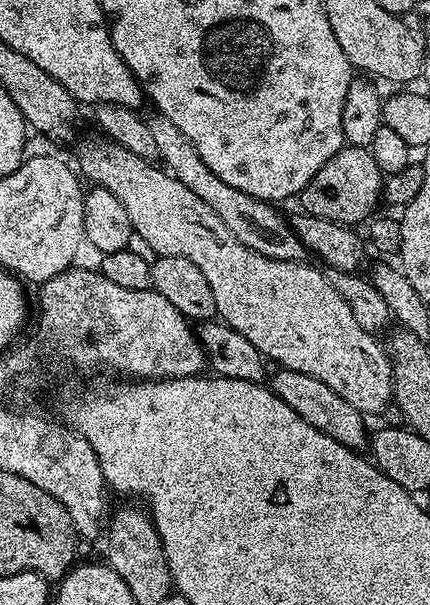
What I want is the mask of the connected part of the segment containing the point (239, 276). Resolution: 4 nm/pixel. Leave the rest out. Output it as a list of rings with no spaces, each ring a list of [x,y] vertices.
[[[98,135],[98,138],[90,140],[88,143],[81,145],[77,151],[76,157],[80,160],[78,169],[85,178],[89,177],[92,185],[101,185],[106,187],[106,191],[110,191],[110,195],[118,198],[118,203],[122,203],[122,207],[126,207],[126,215],[132,224],[132,232],[137,238],[141,237],[156,257],[181,257],[182,259],[190,259],[190,263],[194,263],[194,267],[198,267],[198,271],[202,271],[202,275],[206,278],[206,283],[210,283],[210,291],[214,291],[214,303],[216,304],[216,312],[219,320],[225,325],[229,325],[234,331],[238,331],[238,335],[246,335],[246,339],[250,343],[254,343],[254,347],[259,351],[260,356],[269,362],[277,361],[277,366],[293,369],[294,371],[302,371],[306,375],[314,375],[314,379],[322,379],[322,383],[326,383],[326,387],[330,387],[330,391],[338,391],[338,395],[342,395],[342,399],[346,399],[346,403],[350,403],[350,407],[354,407],[365,415],[371,413],[380,413],[393,400],[392,391],[392,360],[388,358],[387,348],[383,344],[378,343],[379,340],[375,336],[367,333],[361,328],[361,325],[354,319],[354,312],[351,311],[347,303],[342,299],[342,295],[331,285],[329,278],[323,273],[320,274],[314,266],[308,265],[301,261],[283,261],[278,258],[264,257],[258,251],[251,250],[236,238],[226,227],[222,219],[198,197],[193,191],[178,181],[168,169],[161,167],[159,164],[153,163],[146,158],[139,158],[134,155],[133,151],[127,150],[126,147],[120,146],[118,142],[109,139],[107,136]]]

